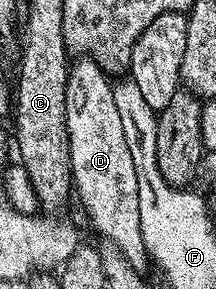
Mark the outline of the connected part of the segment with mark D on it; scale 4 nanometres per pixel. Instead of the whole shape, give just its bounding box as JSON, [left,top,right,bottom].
[65,57,150,271]

